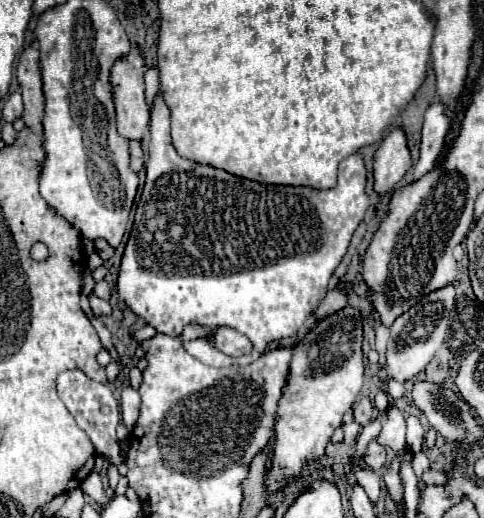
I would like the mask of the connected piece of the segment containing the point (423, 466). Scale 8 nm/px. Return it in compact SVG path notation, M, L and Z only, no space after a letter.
M420 451L418 453L414 453L413 469L417 476L418 488L421 493L424 489L424 484L422 482L422 474L424 473L424 471L428 470L429 467L430 467L429 460L422 451Z

